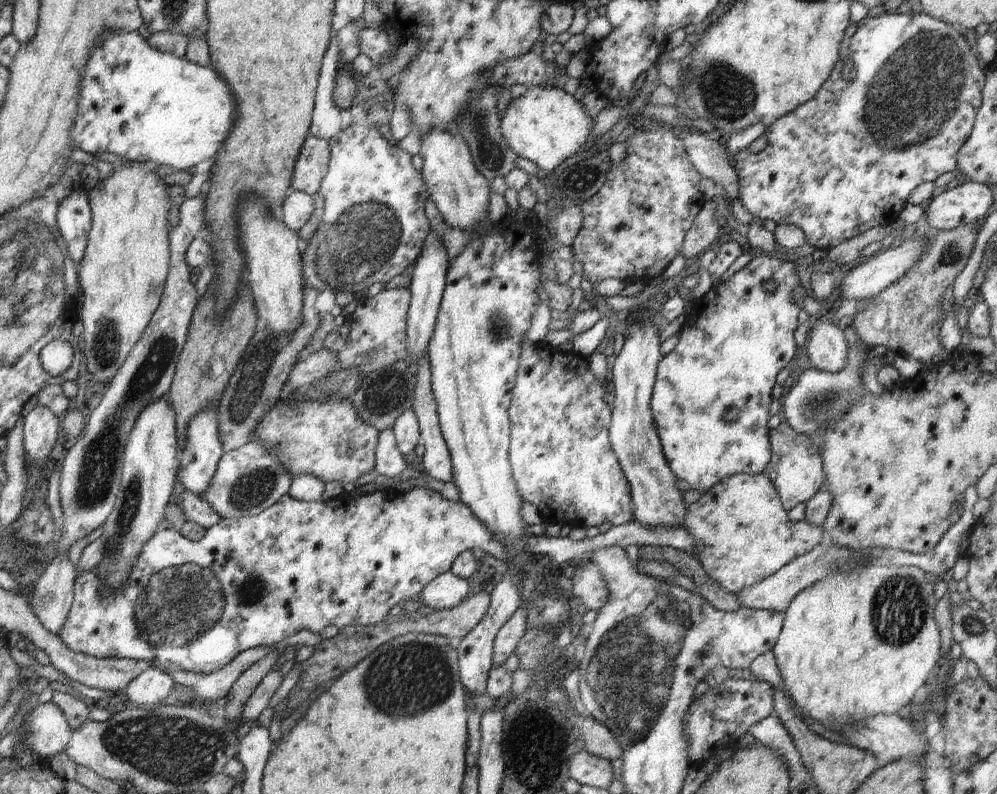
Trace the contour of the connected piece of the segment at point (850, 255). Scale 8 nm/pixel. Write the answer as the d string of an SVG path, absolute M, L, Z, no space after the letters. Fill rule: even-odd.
M892 225L872 228L828 250L827 259L836 265L849 266L852 261L861 256L861 252L866 246L884 240L887 236L891 236L891 232Z

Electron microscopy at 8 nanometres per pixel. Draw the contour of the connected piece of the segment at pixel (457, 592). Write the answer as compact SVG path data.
M449 571L441 576L436 576L428 586L424 586L421 594L424 604L437 610L450 610L460 606L472 595L470 592L470 581L455 576Z

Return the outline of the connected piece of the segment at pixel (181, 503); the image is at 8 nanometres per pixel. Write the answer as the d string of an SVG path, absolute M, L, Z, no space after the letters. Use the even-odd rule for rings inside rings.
M186 489L180 496L176 496L174 504L184 512L185 521L196 522L206 530L215 526L221 520L220 516L216 514L216 510L208 502Z

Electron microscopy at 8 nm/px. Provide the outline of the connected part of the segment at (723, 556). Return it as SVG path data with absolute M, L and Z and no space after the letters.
M740 473L720 480L714 488L704 493L694 504L686 508L684 523L681 525L696 540L697 559L705 574L724 592L738 594L744 588L752 588L756 582L775 574L786 566L813 550L821 541L827 539L821 527L808 522L791 520L783 508L776 486L768 474L748 475Z

